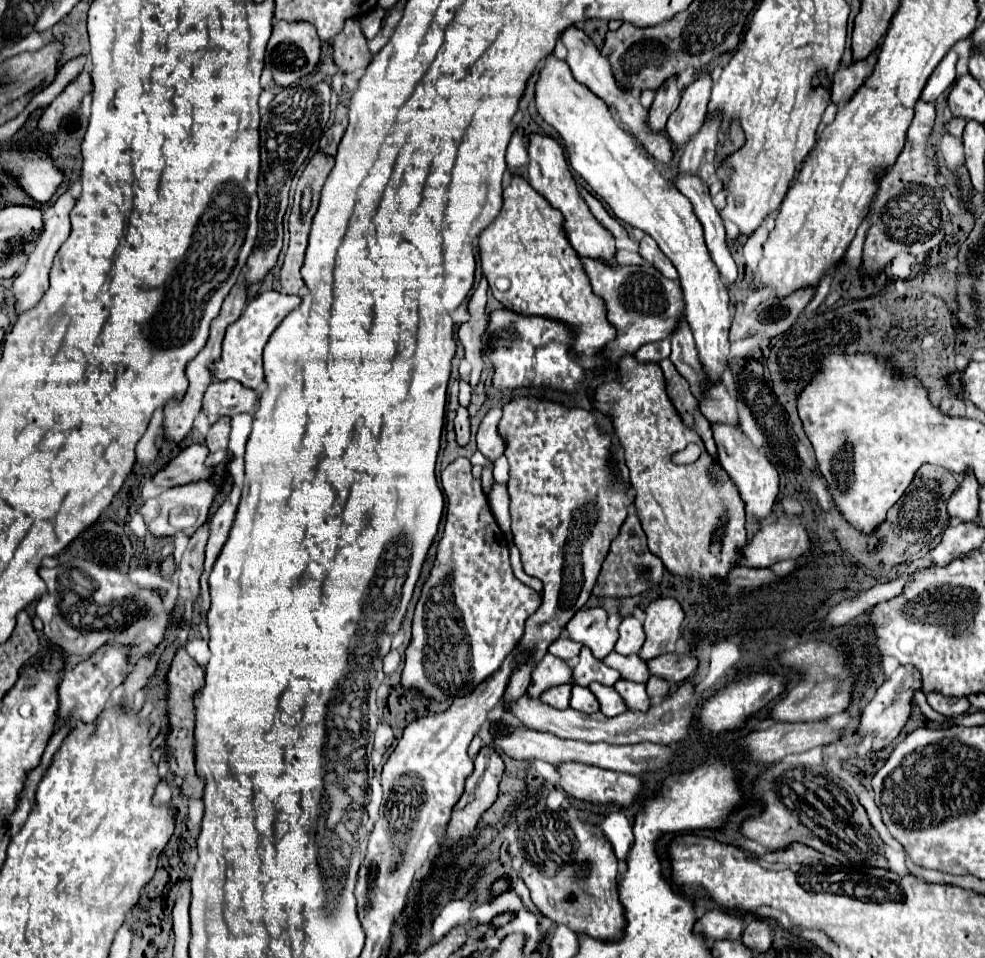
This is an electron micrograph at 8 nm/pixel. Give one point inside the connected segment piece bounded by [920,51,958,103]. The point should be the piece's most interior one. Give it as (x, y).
(944, 75)

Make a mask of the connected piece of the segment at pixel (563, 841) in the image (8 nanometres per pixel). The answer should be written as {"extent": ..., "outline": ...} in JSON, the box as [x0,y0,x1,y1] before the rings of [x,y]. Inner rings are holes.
{"extent":[522,811,626,941],"outline":[[[564,811],[564,815],[560,815],[560,831],[556,831],[550,853],[546,855],[538,855],[536,863],[524,863],[522,865],[522,879],[530,889],[532,901],[536,903],[536,907],[554,923],[562,923],[568,925],[574,933],[578,935],[588,935],[594,939],[608,939],[608,941],[616,941],[622,939],[624,935],[624,925],[626,925],[626,917],[624,917],[624,905],[620,903],[620,893],[618,893],[618,881],[616,881],[616,871],[618,871],[618,863],[612,851],[612,845],[608,843],[608,839],[604,837],[594,837],[590,831],[584,829],[584,823],[578,817],[572,817],[568,811]],[[584,861],[590,865],[588,875],[584,877],[584,881],[578,881],[576,869],[580,865],[584,865]]]}

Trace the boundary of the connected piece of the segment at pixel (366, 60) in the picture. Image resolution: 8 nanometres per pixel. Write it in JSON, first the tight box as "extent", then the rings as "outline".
{"extent":[332,17,372,77],"outline":[[[350,17],[344,23],[344,29],[332,39],[332,51],[336,67],[346,77],[366,71],[372,61],[372,53],[368,49],[368,39],[360,29],[358,17]]]}

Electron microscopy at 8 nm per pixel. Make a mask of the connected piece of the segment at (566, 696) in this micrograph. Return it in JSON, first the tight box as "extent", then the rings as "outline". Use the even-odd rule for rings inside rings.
{"extent":[540,683,572,709],"outline":[[[564,683],[564,685],[556,685],[548,691],[544,691],[540,695],[540,701],[556,707],[556,709],[566,709],[568,707],[568,701],[570,701],[570,689],[572,685],[570,683]]]}

